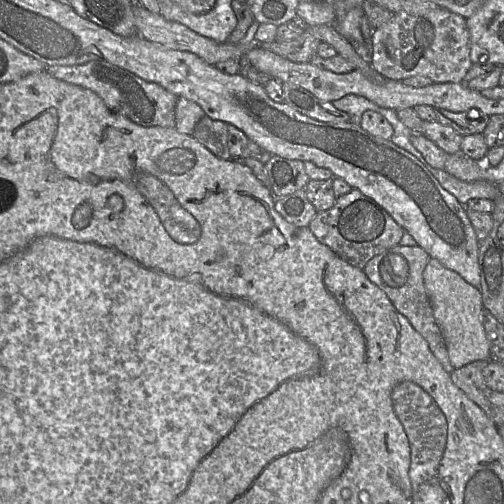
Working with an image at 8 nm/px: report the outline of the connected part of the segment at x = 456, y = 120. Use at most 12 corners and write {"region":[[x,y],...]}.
{"region":[[434,109],[439,123],[463,136],[483,134],[490,117]]}

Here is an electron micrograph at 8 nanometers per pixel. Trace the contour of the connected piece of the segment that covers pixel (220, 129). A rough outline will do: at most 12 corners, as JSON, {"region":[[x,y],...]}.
{"region":[[205,115],[192,136],[215,156],[235,159],[227,145],[228,122]]}

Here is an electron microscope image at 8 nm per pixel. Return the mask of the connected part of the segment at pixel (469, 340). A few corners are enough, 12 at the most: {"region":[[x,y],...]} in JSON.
{"region":[[434,258],[423,279],[454,369],[490,360],[480,290]]}

